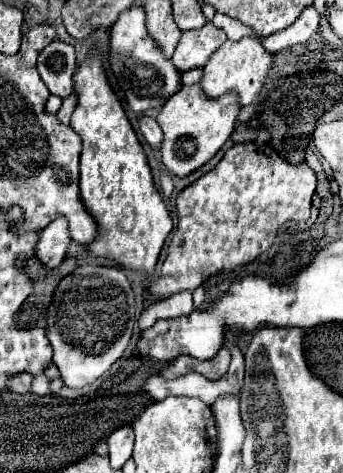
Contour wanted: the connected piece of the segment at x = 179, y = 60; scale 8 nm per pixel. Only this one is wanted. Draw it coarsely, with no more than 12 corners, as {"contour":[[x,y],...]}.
{"contour":[[208,22],[182,32],[172,54],[178,70],[204,66],[226,40]]}

